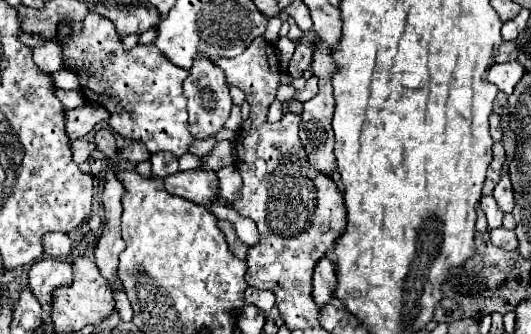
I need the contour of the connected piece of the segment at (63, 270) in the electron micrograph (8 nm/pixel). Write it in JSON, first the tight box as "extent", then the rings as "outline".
{"extent":[28,257,74,311],"outline":[[[48,257],[32,265],[28,273],[28,287],[32,289],[36,299],[42,303],[42,309],[46,311],[52,301],[52,289],[70,285],[72,279],[74,279],[72,263]]]}

